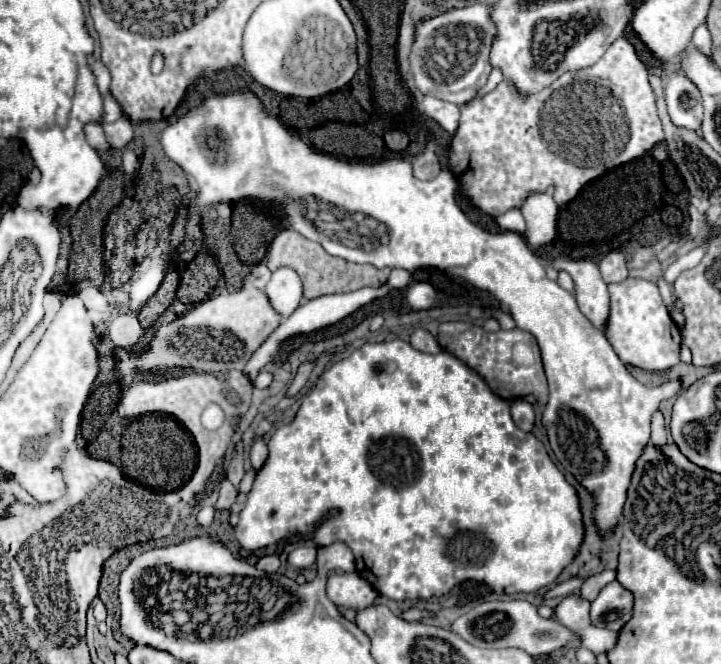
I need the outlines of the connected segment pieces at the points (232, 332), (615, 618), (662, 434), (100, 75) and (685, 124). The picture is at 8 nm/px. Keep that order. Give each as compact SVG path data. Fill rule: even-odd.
M242 287L234 293L208 297L172 323L160 325L146 347L118 349L114 357L120 383L130 385L142 373L170 369L194 369L202 373L222 373L232 369L242 371L250 355L280 325L280 319L282 317L272 309L266 293L260 289Z
M618 581L608 583L600 595L592 601L590 619L594 627L606 627L620 631L632 613L632 593L626 591Z
M660 411L654 413L654 417L652 417L652 443L656 447L664 447L666 445L666 431L664 431L664 423L662 421L664 419L662 419Z
M94 61L94 63L90 65L90 69L92 69L94 77L96 77L98 91L100 91L102 95L106 95L106 93L108 93L108 87L110 87L110 71L106 69L106 65L104 65L102 61Z
M670 77L664 87L670 119L676 127L698 131L702 125L702 99L698 87L688 77Z

